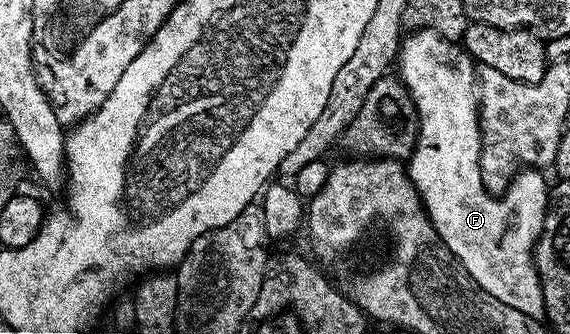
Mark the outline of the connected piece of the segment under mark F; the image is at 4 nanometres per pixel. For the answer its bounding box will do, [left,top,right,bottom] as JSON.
[396,28,548,317]

